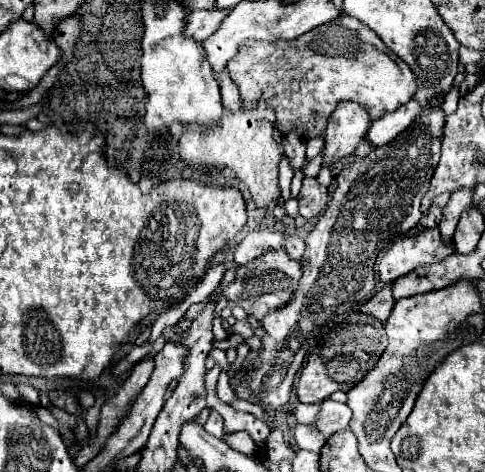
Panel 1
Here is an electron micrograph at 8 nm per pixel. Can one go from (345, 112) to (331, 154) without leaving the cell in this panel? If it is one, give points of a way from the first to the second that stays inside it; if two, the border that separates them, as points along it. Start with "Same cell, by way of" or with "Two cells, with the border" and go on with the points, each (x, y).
Same cell, by way of (340, 130)

